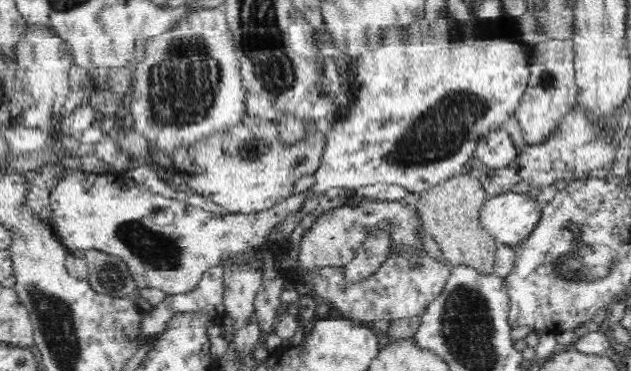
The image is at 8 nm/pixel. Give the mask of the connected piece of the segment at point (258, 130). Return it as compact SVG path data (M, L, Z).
M250 112L223 130L171 148L166 155L173 159L174 166L165 170L187 184L187 193L209 198L231 214L259 213L283 203L291 197L298 179L320 168L327 144L327 135L319 132L307 133L295 144L287 144L275 120L261 119Z

